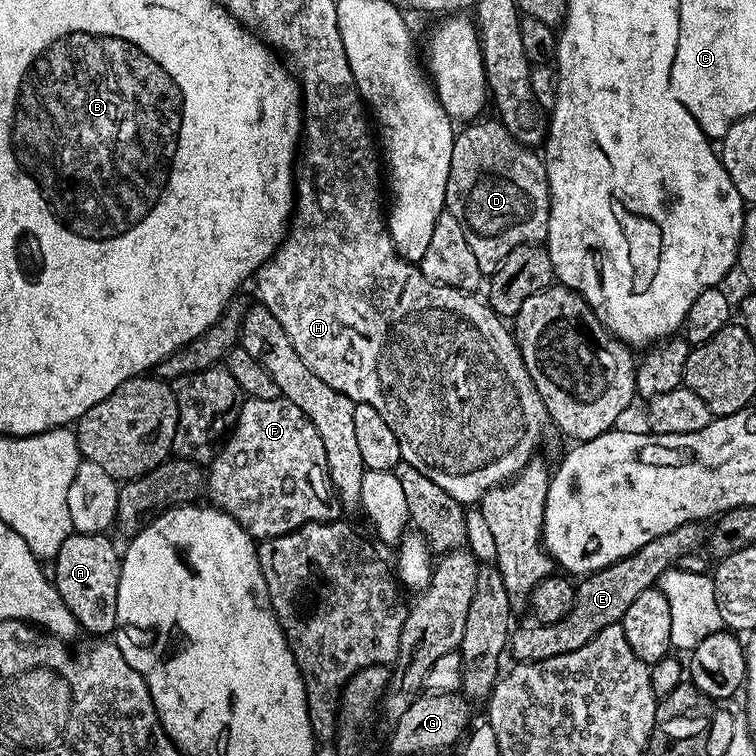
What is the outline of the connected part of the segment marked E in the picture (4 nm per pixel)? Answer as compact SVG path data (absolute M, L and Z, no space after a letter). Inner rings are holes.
M689 522L677 524L668 532L657 534L648 540L646 546L637 548L630 555L613 564L605 564L602 570L592 572L576 584L576 597L570 614L558 622L536 624L532 628L517 627L510 636L510 656L512 660L545 660L560 654L578 650L597 636L606 626L620 622L634 598L642 591L653 587L665 571L671 569L680 555L697 551L705 543L706 528L703 523Z

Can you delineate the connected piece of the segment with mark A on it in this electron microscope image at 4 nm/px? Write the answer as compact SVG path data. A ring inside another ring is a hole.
M72 533L67 540L62 542L59 552L54 557L53 583L59 590L59 596L66 602L67 609L75 617L77 625L88 632L93 632L96 638L108 638L116 631L118 582L121 578L121 553L115 548L105 533L98 535L82 535Z

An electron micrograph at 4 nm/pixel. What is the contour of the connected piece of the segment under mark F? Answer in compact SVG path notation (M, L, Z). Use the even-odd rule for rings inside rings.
M248 398L241 403L236 424L219 445L211 464L207 465L206 492L209 497L212 495L211 503L215 507L230 514L230 518L238 521L257 541L267 540L269 536L281 536L304 524L326 524L342 516L342 505L336 499L332 480L328 477L326 446L322 446L322 438L318 438L318 430L314 430L310 418L306 418L298 406L283 398Z

